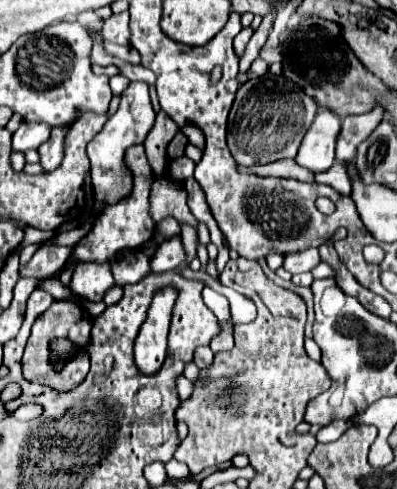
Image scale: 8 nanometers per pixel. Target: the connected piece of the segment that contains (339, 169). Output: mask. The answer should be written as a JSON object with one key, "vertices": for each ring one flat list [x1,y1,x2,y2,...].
{"vertices":[[335,161,331,165,331,169,327,169,323,173,317,173,315,179,317,179,317,183,331,185,333,189,337,189,343,195,351,195,351,175,347,173,345,165,339,163,339,161]]}

